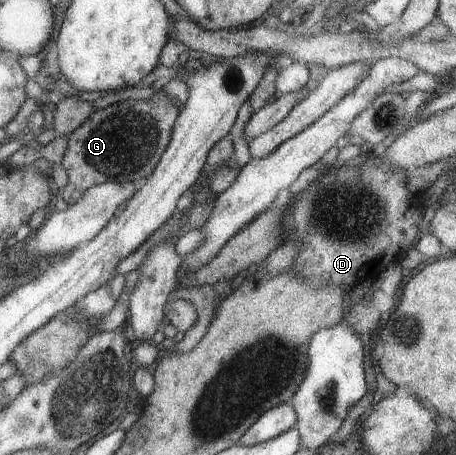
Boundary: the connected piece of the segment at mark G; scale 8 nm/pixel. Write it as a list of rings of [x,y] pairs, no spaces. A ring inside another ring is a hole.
[[[154,91],[147,100],[121,100],[103,108],[93,110],[89,119],[78,125],[68,136],[65,153],[60,165],[65,169],[67,182],[61,190],[61,197],[67,205],[73,205],[89,187],[107,182],[142,183],[155,169],[160,155],[165,151],[171,137],[171,130],[179,112],[180,103],[175,97],[163,91]]]

